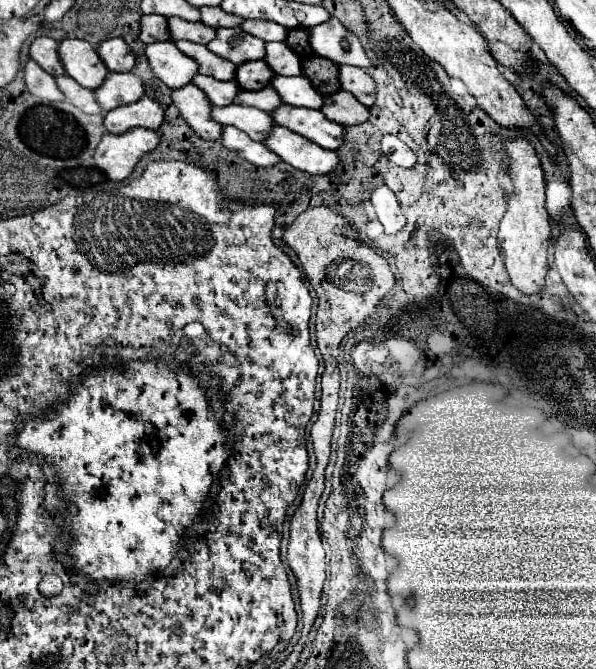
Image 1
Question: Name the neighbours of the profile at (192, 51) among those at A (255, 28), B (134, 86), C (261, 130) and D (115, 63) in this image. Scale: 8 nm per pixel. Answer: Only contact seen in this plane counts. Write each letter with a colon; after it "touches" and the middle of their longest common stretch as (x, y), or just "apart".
A: apart
B: apart
C: apart
D: apart

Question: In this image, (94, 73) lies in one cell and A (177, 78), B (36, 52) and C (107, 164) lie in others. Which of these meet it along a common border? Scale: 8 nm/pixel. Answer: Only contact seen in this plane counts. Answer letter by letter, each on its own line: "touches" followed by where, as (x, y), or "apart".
A: apart
B: touches (60, 59)
C: apart

